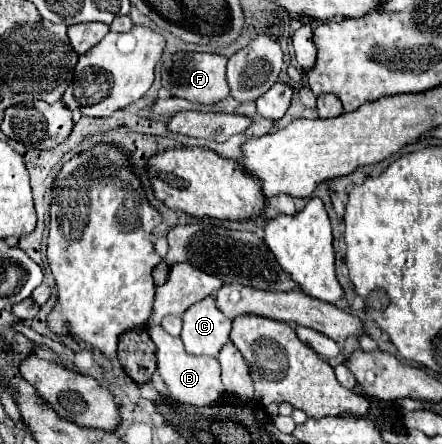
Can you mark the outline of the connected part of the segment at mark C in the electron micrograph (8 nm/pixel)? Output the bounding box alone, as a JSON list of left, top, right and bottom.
[182,297,232,357]

